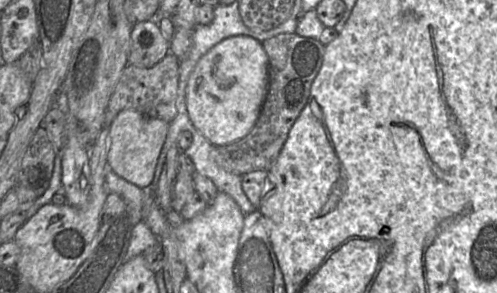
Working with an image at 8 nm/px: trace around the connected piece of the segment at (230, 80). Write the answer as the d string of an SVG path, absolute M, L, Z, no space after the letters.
M228 37L205 53L189 75L186 107L193 125L212 145L226 145L245 137L255 125L268 93L269 60L255 38Z

